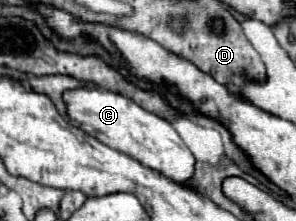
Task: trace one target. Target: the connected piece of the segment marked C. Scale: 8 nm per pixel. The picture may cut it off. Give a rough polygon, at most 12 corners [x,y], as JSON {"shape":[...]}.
{"shape":[[66,92],[68,122],[174,182],[196,160],[168,120],[118,92]]}

